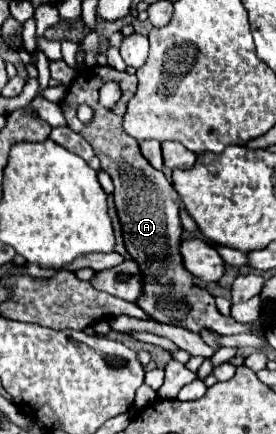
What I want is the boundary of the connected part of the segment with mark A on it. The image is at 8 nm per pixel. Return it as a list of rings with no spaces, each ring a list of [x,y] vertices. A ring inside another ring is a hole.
[[[93,66],[85,68],[85,82],[79,82],[79,86],[73,86],[73,92],[67,92],[65,98],[59,102],[63,116],[67,120],[67,126],[81,134],[95,150],[97,158],[101,160],[103,170],[111,176],[115,184],[115,208],[117,216],[121,220],[123,228],[123,240],[125,248],[131,256],[133,262],[137,262],[141,278],[143,278],[143,292],[141,300],[137,300],[137,306],[153,320],[159,324],[171,324],[171,326],[181,326],[189,332],[217,332],[217,334],[239,334],[239,332],[249,332],[251,324],[237,324],[231,316],[221,316],[215,308],[213,296],[197,288],[193,282],[193,276],[185,270],[183,258],[179,252],[181,246],[181,200],[175,188],[167,182],[163,172],[155,170],[139,152],[137,140],[133,140],[125,130],[121,128],[121,120],[125,114],[125,108],[129,100],[133,98],[137,88],[137,76],[129,76],[127,72],[119,72],[111,66]],[[107,80],[117,80],[121,84],[123,96],[113,108],[103,108],[99,104],[99,88]],[[79,104],[89,104],[95,110],[95,118],[91,124],[83,124],[77,118],[77,106]]]

